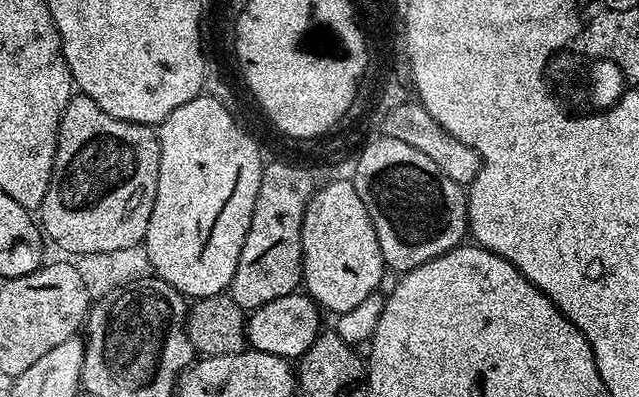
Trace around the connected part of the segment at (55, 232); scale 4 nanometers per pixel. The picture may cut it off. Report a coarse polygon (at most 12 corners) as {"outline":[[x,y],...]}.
{"outline":[[71,96],[41,232],[73,255],[142,245],[151,126]]}

